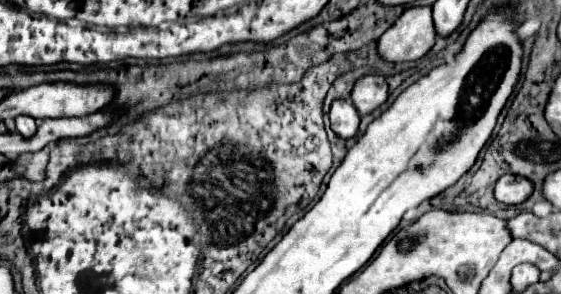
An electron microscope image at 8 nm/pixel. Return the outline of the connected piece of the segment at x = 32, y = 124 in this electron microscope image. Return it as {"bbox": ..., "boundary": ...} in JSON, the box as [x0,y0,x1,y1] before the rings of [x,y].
{"bbox":[16,115,38,137],"boundary":[[[22,115],[22,117],[16,119],[16,131],[18,131],[22,137],[32,137],[32,135],[36,133],[36,129],[38,129],[38,125],[36,125],[36,119],[34,119],[34,117]]]}

